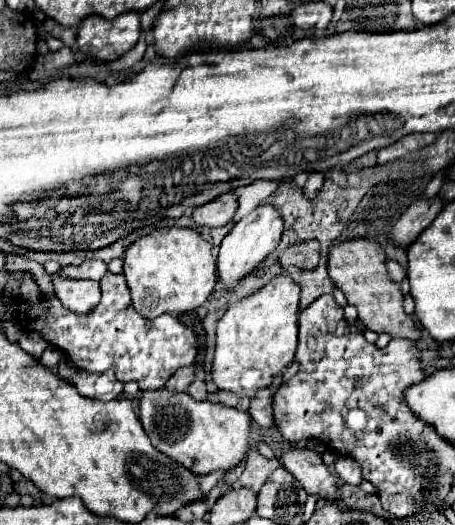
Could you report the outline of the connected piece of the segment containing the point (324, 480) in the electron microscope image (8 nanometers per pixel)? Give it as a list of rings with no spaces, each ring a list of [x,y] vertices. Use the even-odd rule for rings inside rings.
[[[289,448],[279,458],[281,466],[289,470],[309,494],[319,494],[325,500],[339,502],[337,478],[323,464],[321,454],[309,448]]]

